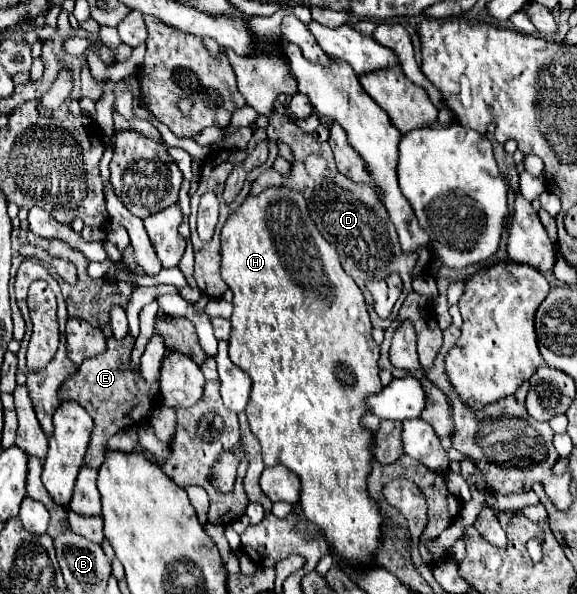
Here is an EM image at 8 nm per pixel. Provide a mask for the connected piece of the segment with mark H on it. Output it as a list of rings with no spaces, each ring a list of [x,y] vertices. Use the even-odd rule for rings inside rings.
[[[267,188],[263,190],[259,196],[247,196],[247,200],[229,216],[229,220],[225,222],[223,230],[221,230],[221,276],[227,282],[227,286],[233,292],[233,316],[231,316],[231,324],[233,324],[233,332],[229,338],[229,358],[235,366],[243,368],[249,378],[251,378],[251,396],[249,396],[249,404],[247,404],[247,418],[249,418],[249,426],[251,432],[257,436],[259,444],[261,444],[261,452],[263,452],[263,462],[265,466],[275,466],[275,464],[283,464],[287,466],[293,474],[299,476],[301,480],[301,496],[299,496],[299,504],[301,510],[305,514],[305,518],[309,522],[313,522],[323,538],[329,542],[331,546],[331,554],[335,558],[341,558],[341,562],[345,566],[363,570],[375,564],[375,556],[385,540],[383,528],[389,524],[389,516],[381,514],[377,502],[369,496],[367,490],[367,476],[371,472],[371,462],[373,462],[373,446],[375,446],[375,434],[367,428],[363,428],[361,420],[363,416],[369,412],[367,410],[367,398],[371,394],[379,394],[379,390],[383,390],[381,378],[379,378],[379,346],[375,344],[373,336],[371,336],[371,322],[369,322],[369,314],[365,308],[365,300],[361,290],[357,288],[357,284],[343,272],[339,256],[335,252],[335,248],[323,240],[323,236],[319,234],[317,226],[313,224],[309,210],[307,210],[307,202],[303,198],[301,192],[297,190],[289,190],[289,188]]]

